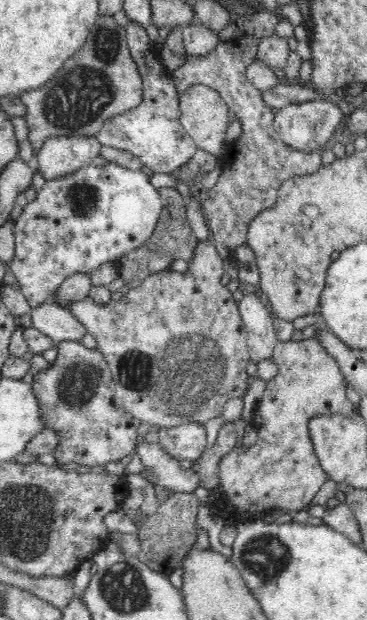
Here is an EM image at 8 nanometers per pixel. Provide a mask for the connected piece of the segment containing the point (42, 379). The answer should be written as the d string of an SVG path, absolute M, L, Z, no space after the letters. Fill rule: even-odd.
M64 341L56 345L56 361L48 369L42 369L38 377L34 377L31 385L44 429L52 429L59 435L58 444L51 451L56 457L56 463L58 465L77 463L81 466L81 470L96 470L132 454L138 439L137 422L114 401L111 372L102 353L98 349L86 348L81 342Z

